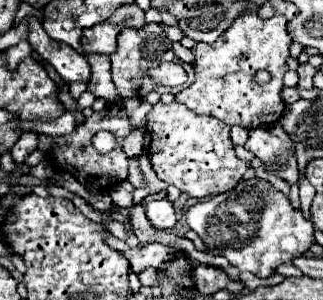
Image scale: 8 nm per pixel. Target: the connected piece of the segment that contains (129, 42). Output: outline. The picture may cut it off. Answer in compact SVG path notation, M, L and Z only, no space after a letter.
M146 25L144 29L122 29L118 35L118 47L114 51L114 55L110 55L112 59L112 79L114 85L120 93L120 97L144 97L148 91L156 89L156 83L148 77L150 67L158 67L164 61L174 61L174 63L182 63L174 51L172 51L172 43L166 39L164 31L160 29L160 25Z

